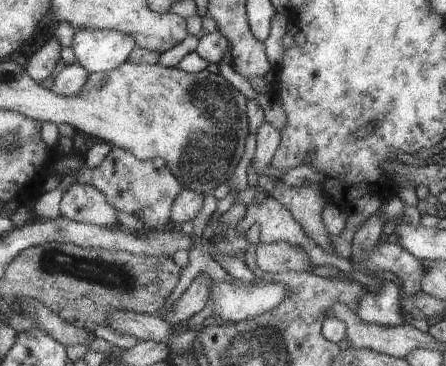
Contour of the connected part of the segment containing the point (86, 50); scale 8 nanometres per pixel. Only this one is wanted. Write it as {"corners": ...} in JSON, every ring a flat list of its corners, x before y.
{"corners":[[75,30,72,50,77,63,89,73,111,71,127,62,136,42,130,34,117,30]]}

